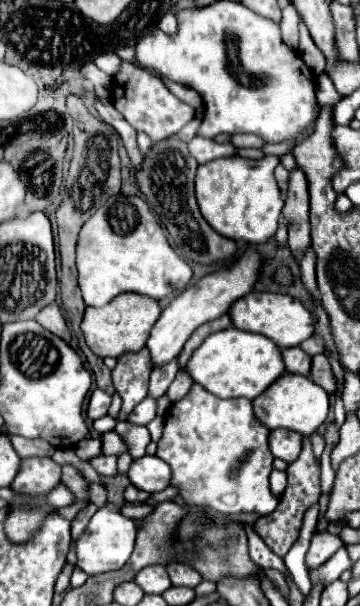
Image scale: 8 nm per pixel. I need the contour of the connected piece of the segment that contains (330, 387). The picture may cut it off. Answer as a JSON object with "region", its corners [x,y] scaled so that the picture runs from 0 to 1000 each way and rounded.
{"region":[[[883,584],[867,591],[867,611],[861,611],[861,624],[889,634],[906,647],[928,647],[933,644],[933,627],[928,627],[928,617],[922,617],[922,607],[906,594],[906,587]]]}

